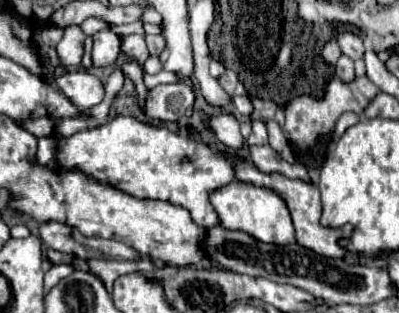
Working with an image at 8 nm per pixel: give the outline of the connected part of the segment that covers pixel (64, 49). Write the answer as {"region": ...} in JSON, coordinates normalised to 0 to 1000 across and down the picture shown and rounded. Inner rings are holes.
{"region":[[[170,83],[160,96],[160,121],[145,134],[145,185],[160,217],[170,211],[201,211],[206,173],[211,173],[211,128],[216,115],[206,109],[201,83]]]}

